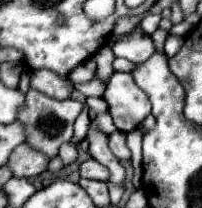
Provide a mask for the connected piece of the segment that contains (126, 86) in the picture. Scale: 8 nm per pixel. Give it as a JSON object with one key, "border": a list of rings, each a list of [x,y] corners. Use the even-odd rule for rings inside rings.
{"border":[[[113,72],[103,98],[109,104],[109,112],[117,130],[121,132],[135,130],[151,114],[149,98],[133,82],[131,74]]]}

